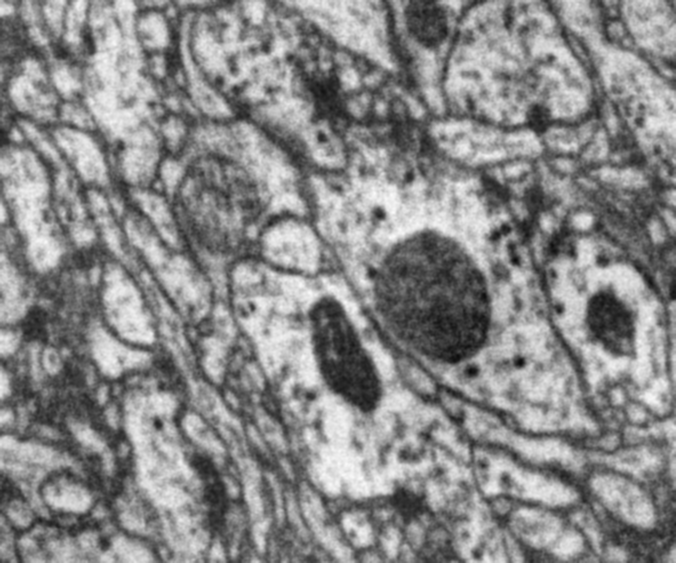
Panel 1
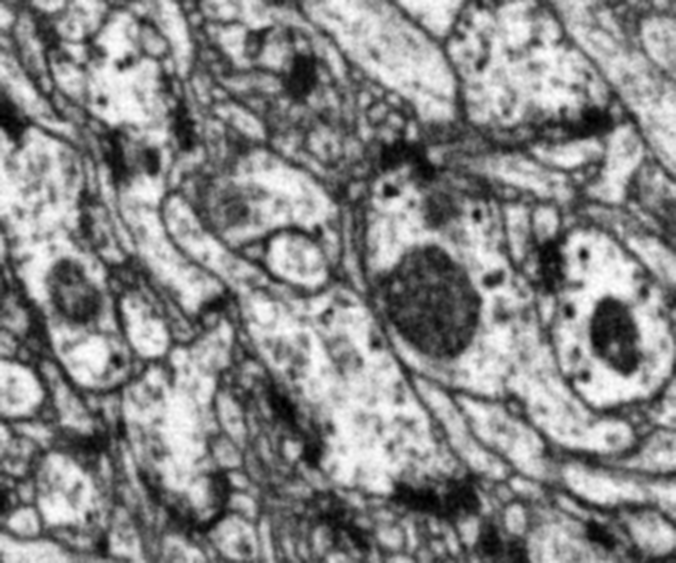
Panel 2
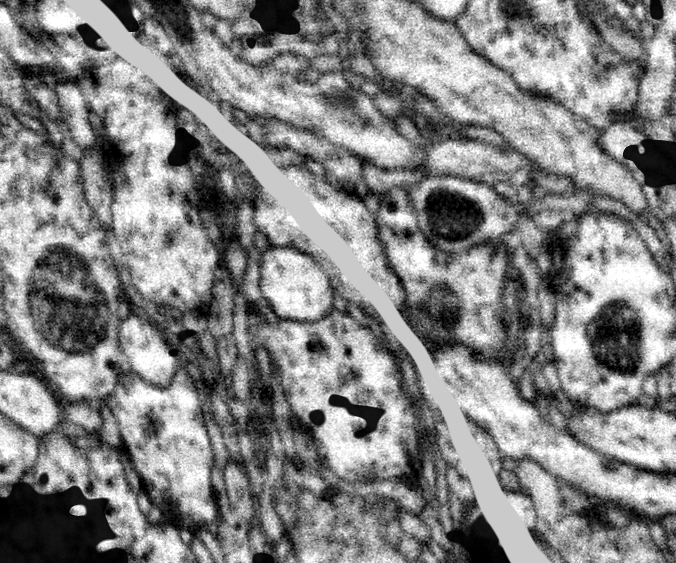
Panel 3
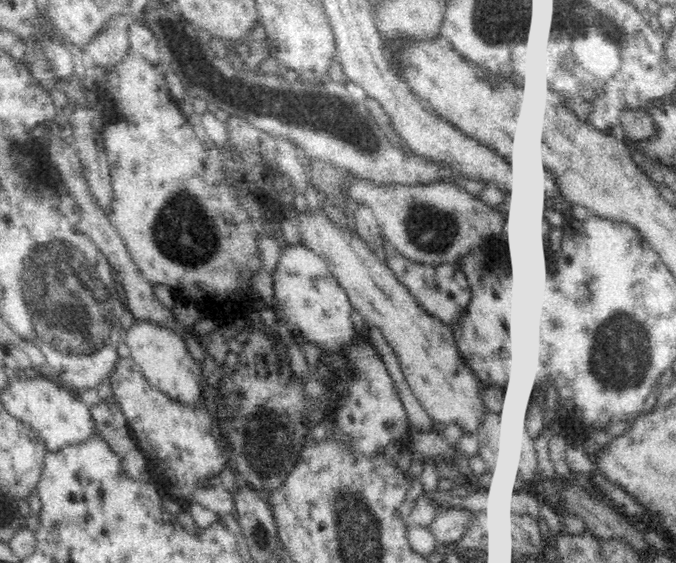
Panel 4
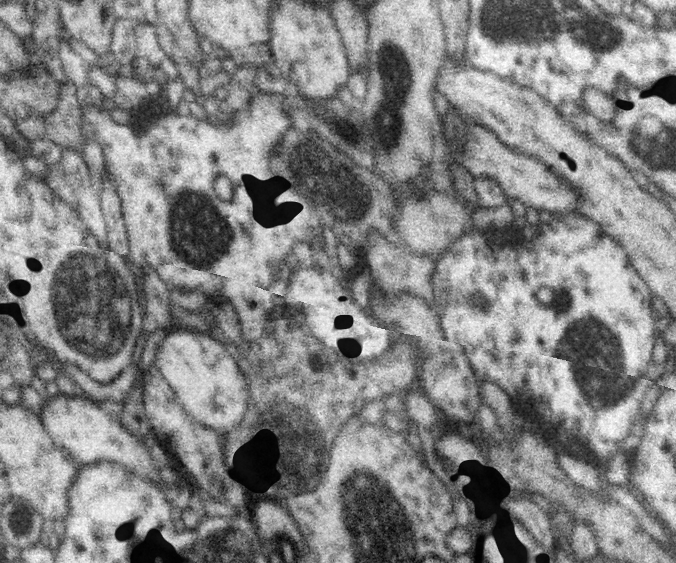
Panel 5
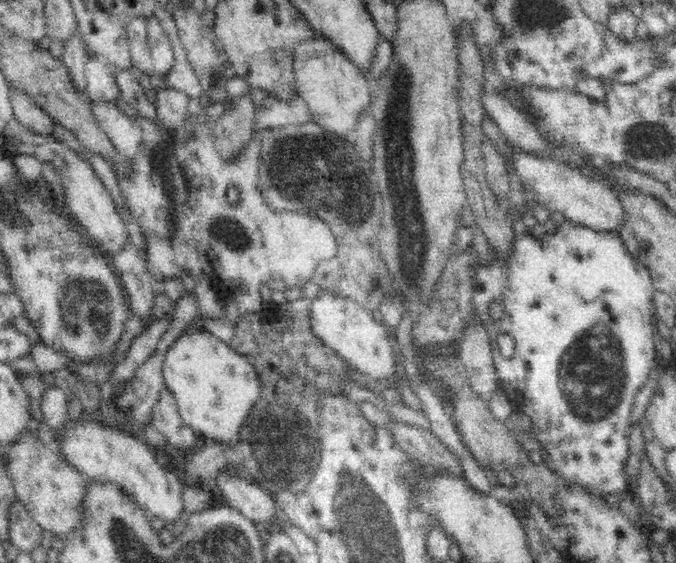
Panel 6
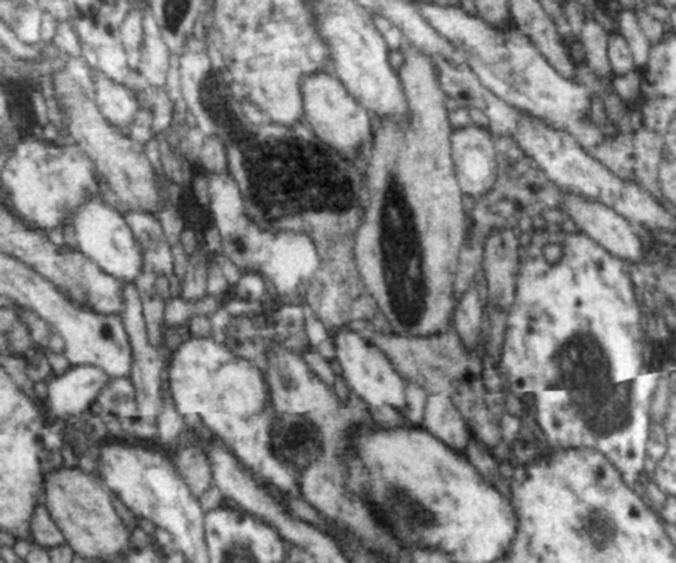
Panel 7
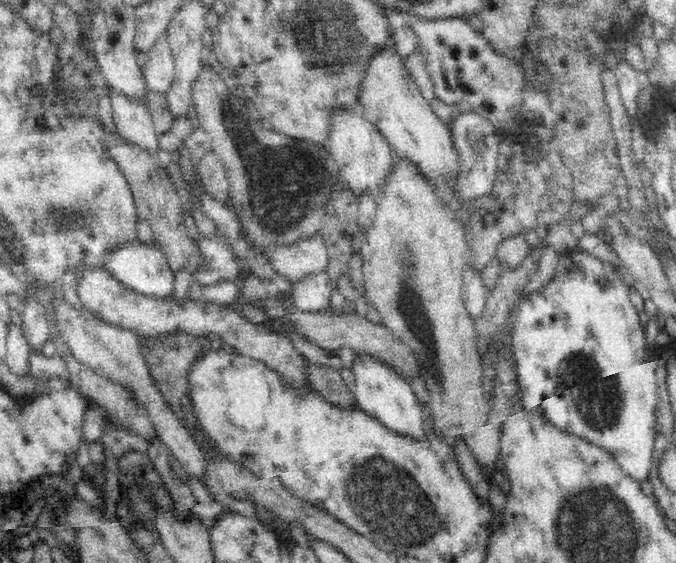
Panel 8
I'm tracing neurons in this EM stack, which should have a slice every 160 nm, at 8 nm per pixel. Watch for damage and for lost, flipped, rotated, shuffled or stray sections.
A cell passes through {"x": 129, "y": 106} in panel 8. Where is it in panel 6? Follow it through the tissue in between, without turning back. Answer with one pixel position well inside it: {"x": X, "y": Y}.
{"x": 102, "y": 86}

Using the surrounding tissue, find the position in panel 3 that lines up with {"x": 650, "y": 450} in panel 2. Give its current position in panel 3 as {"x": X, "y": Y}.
{"x": 661, "y": 442}

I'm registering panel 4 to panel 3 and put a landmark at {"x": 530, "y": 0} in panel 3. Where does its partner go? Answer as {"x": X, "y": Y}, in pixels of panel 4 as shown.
{"x": 511, "y": 9}

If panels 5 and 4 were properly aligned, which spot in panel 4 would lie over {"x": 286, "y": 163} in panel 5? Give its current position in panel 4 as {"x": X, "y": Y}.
{"x": 289, "y": 165}

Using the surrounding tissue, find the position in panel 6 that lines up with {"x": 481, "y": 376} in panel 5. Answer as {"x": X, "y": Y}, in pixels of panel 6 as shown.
{"x": 472, "y": 374}

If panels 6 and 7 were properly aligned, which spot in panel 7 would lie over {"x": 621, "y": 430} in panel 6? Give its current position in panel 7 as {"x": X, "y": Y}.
{"x": 631, "y": 429}

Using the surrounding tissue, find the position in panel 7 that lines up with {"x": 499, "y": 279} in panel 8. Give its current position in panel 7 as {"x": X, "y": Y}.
{"x": 497, "y": 278}

